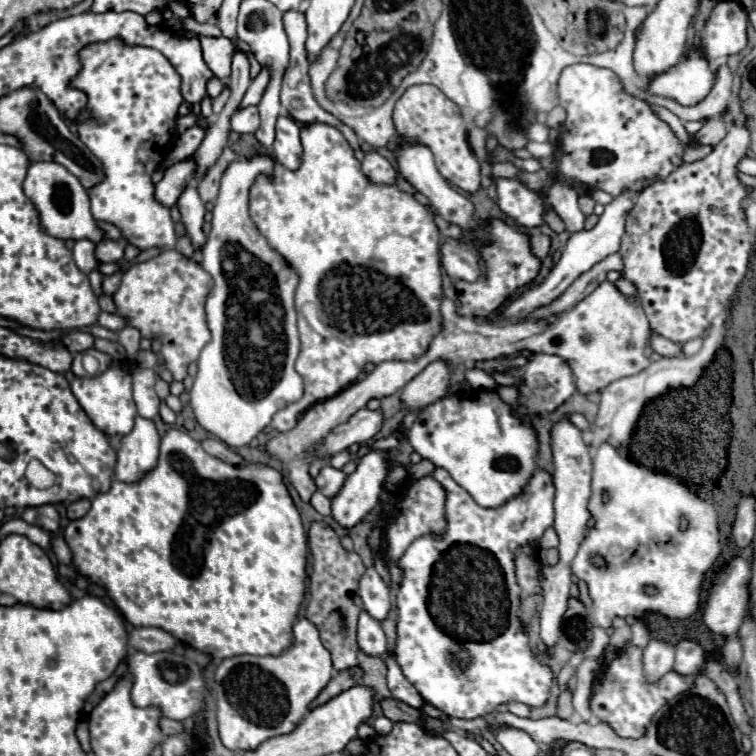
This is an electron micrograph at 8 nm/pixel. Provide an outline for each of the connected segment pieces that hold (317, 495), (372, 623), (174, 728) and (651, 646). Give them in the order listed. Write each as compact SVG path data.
M314 492L312 494L312 500L310 504L316 508L316 512L320 512L322 516L330 516L332 514L332 508L330 508L330 500L322 494L322 492Z
M362 610L358 618L358 646L364 654L370 656L380 656L388 650L382 624L376 618L372 618L366 610Z
M162 718L160 720L160 728L164 730L166 736L174 736L174 734L180 734L184 730L182 722L176 722L176 720L170 720L170 718Z
M652 638L644 648L644 674L650 682L662 678L674 666L674 646L664 640Z

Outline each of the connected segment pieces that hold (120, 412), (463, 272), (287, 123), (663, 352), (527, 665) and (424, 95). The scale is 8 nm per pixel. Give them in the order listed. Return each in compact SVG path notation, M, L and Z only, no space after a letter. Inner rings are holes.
M126 360L114 362L106 372L98 376L74 378L70 382L70 388L76 400L80 402L80 406L84 408L84 412L88 414L88 418L108 436L114 436L114 434L126 436L132 432L134 418L136 418L136 404L132 400L132 366Z
M446 240L440 246L440 262L450 280L476 282L482 278L480 256L458 240Z
M280 116L276 124L276 140L274 140L274 156L276 160L288 168L298 170L302 158L302 142L300 142L300 124L290 116Z
M652 334L650 336L650 346L654 352L658 352L660 356L682 356L682 346L680 344L674 344L674 342L668 342L666 338L658 336L658 334Z
M434 468L432 478L440 482L446 492L446 528L440 536L430 532L416 538L394 562L402 570L402 582L396 594L396 662L424 702L436 706L450 718L472 720L486 716L498 706L510 702L522 702L530 708L540 708L550 696L554 672L542 664L536 652L530 648L528 632L520 620L522 588L516 580L514 560L518 548L536 544L544 530L554 522L552 478L546 472L536 470L522 494L500 508L478 506L444 468ZM462 650L470 656L466 668L454 666L452 660L452 656Z
M412 86L394 106L396 132L410 144L422 144L434 154L438 172L456 188L464 192L476 192L480 188L480 164L474 158L468 144L468 122L456 110L436 86Z

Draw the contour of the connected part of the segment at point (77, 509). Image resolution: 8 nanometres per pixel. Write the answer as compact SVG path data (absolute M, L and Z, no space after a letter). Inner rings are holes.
M80 498L80 500L76 500L76 502L72 502L72 504L68 506L68 518L70 518L70 520L82 518L88 510L90 510L90 500L88 500L88 498Z

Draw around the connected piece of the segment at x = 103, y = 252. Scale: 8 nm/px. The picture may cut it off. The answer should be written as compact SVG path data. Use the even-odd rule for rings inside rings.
M102 240L96 246L98 262L118 262L124 256L124 248L128 242L124 240Z

